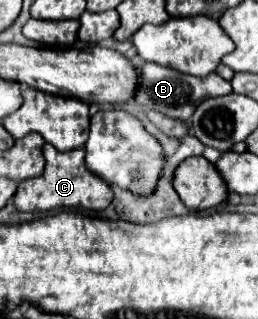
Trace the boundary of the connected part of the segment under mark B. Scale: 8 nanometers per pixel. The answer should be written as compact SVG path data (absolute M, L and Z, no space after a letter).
M140 62L138 64L138 72L142 78L142 86L136 92L136 102L162 112L164 116L170 118L178 118L182 122L188 122L192 112L196 110L196 106L204 100L204 98L212 98L212 96L224 96L232 92L232 86L228 80L224 80L222 76L218 76L216 72L204 76L204 78L196 78L196 76L188 76L184 72L176 72L174 68L164 68L160 64L152 64L152 62Z

